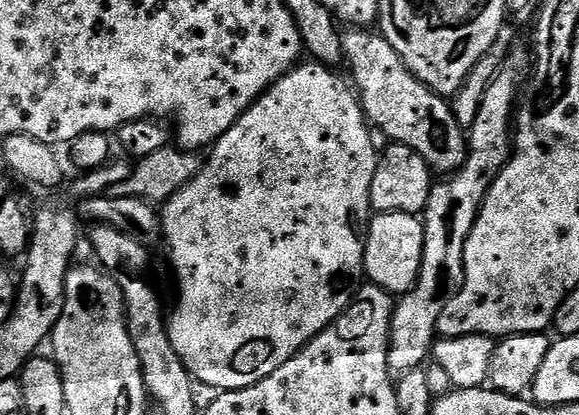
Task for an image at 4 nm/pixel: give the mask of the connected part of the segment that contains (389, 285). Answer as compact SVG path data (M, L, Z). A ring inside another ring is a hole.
M376 213L375 219L365 226L365 241L363 244L363 269L367 274L366 281L372 286L380 286L392 296L402 296L410 292L419 275L419 265L423 259L423 223L414 214L381 214Z

